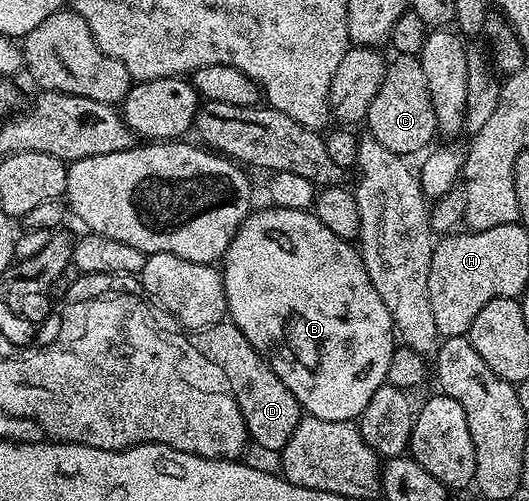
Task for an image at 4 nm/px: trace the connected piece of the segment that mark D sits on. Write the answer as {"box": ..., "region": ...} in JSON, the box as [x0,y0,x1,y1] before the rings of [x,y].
{"box":[200,319,302,449],"region":[[[225,319],[209,327],[204,332],[204,337],[200,337],[200,349],[204,349],[204,353],[208,353],[212,361],[220,361],[223,369],[228,369],[238,407],[244,408],[244,417],[248,417],[248,425],[252,425],[249,438],[262,447],[284,449],[302,416],[298,399],[294,399],[290,387],[286,387],[286,383],[278,379],[276,372],[231,320]]]}

